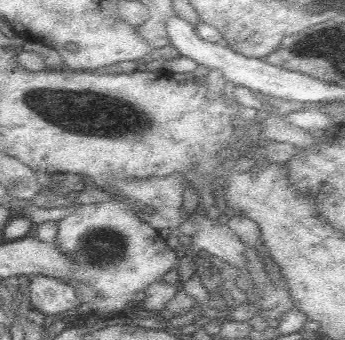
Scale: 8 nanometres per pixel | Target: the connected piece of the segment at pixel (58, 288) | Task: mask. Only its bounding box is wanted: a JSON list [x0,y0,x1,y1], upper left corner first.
[28,277,79,320]

